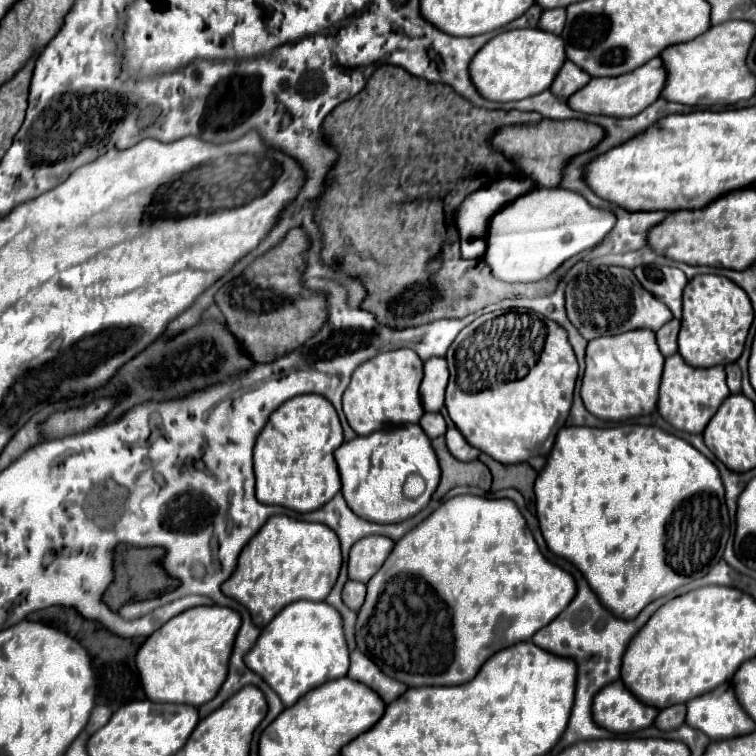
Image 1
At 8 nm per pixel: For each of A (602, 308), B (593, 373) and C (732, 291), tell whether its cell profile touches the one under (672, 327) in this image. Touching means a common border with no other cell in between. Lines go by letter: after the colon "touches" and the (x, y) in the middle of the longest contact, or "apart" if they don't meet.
A: touches (663, 324)
B: touches (658, 346)
C: touches (677, 336)

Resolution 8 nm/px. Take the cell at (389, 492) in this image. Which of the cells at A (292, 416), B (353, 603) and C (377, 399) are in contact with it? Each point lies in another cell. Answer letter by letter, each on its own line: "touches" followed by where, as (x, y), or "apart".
A: touches (337, 467)
B: apart
C: touches (386, 427)

